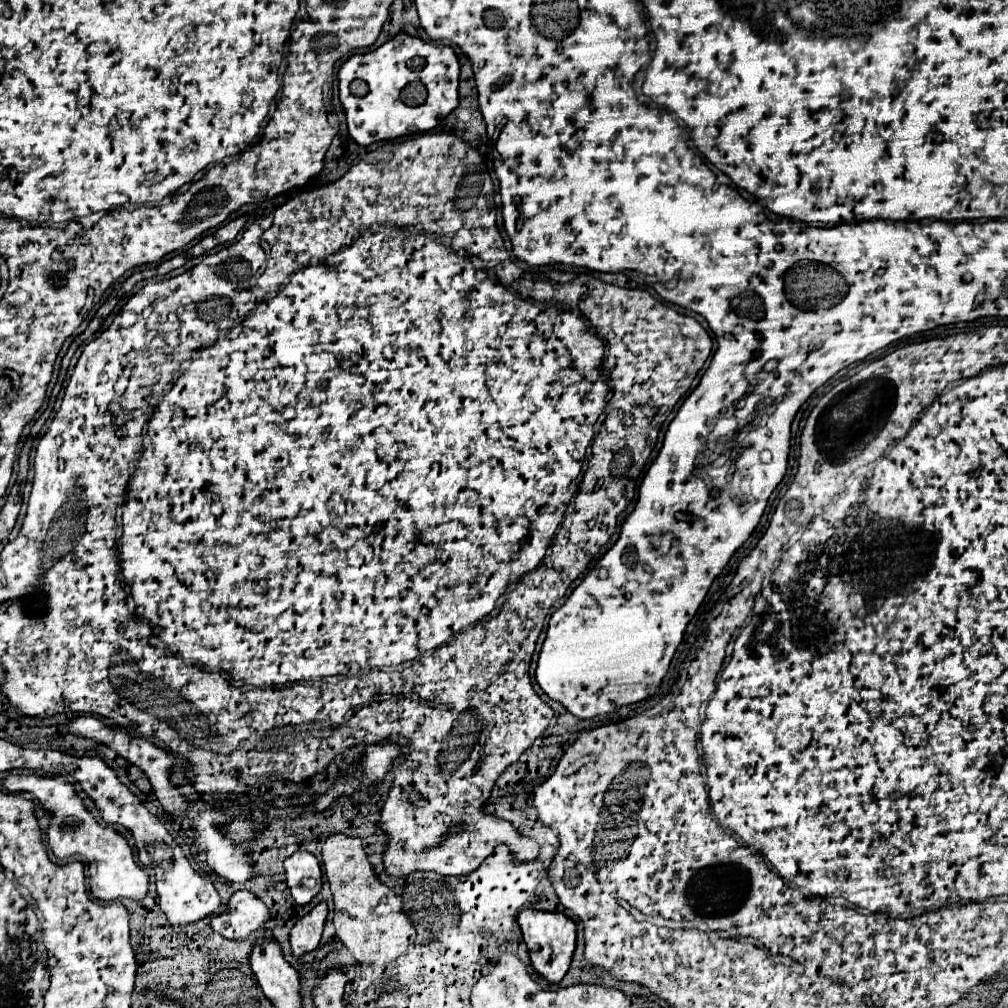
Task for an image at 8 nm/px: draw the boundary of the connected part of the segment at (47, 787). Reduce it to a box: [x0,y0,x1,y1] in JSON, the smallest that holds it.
[3,775,149,901]

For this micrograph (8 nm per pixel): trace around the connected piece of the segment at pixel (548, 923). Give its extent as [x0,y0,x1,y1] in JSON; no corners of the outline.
[517,909,575,983]

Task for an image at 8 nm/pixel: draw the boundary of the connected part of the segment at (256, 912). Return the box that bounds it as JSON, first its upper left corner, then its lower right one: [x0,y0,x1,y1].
[211,891,269,939]

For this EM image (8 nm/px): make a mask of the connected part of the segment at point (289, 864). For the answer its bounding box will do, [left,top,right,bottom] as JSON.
[285,851,321,905]

